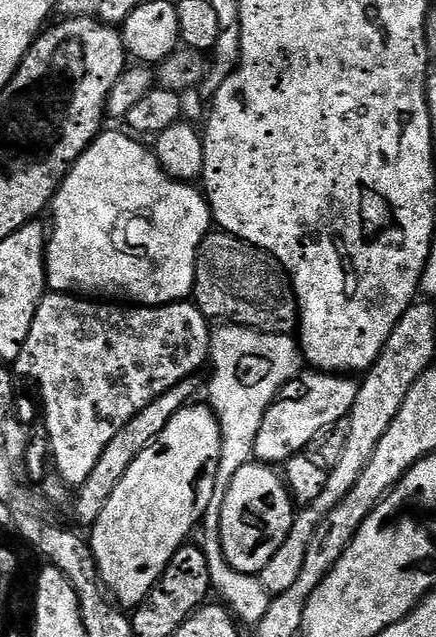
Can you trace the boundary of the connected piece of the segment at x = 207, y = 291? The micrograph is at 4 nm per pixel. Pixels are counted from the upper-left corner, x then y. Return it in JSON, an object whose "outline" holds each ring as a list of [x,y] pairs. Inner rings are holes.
{"outline":[[[224,230],[210,231],[201,245],[191,300],[210,322],[238,324],[241,328],[272,332],[278,336],[296,333],[299,328],[293,279],[281,261],[270,252]]]}

